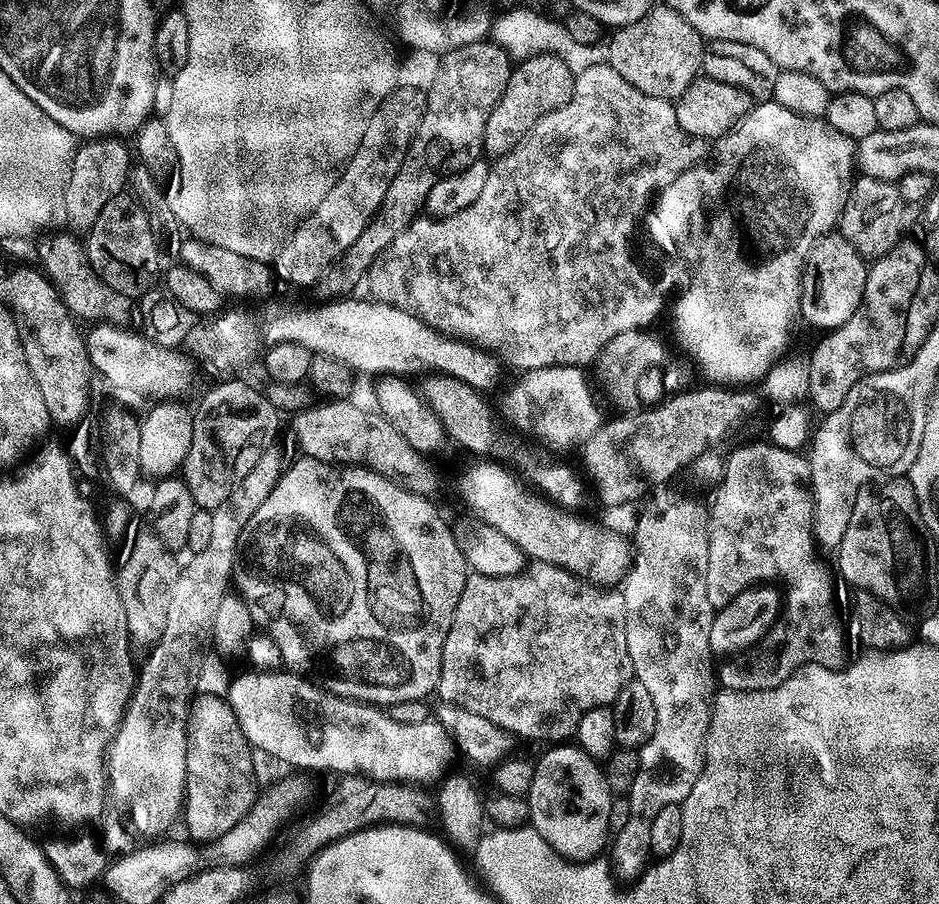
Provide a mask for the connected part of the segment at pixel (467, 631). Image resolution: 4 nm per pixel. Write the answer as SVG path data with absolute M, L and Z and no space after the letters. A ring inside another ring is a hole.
M532 562L523 571L506 578L490 578L477 572L468 575L466 586L462 586L462 598L458 598L458 606L450 622L450 634L446 634L442 650L438 696L441 696L439 699L445 704L456 704L460 708L472 711L473 714L487 718L489 722L494 722L494 726L506 730L513 737L564 742L575 733L578 722L582 722L582 714L586 714L586 710L611 706L618 698L622 686L629 684L633 678L630 646L626 646L626 602L623 595L619 591L590 584L565 568Z

